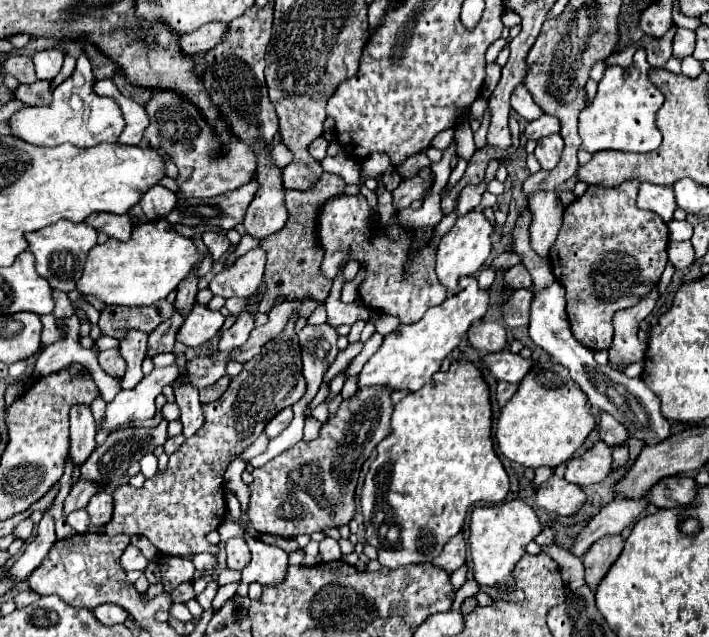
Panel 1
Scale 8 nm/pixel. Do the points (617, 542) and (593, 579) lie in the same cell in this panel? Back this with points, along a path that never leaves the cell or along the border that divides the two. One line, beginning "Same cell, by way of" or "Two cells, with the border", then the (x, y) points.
Same cell, by way of (608, 560)

